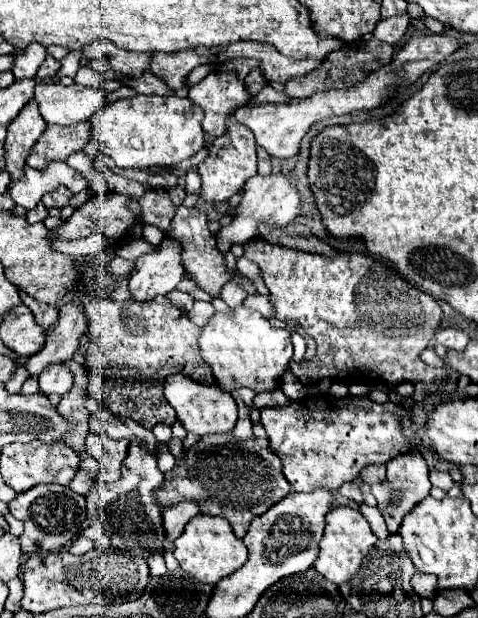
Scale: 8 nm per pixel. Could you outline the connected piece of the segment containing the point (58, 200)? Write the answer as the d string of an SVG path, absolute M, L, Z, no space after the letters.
M60 186L60 190L52 190L50 194L44 194L42 202L46 208L50 206L56 206L56 208L64 208L72 198L72 192L70 190L64 190L64 186Z

